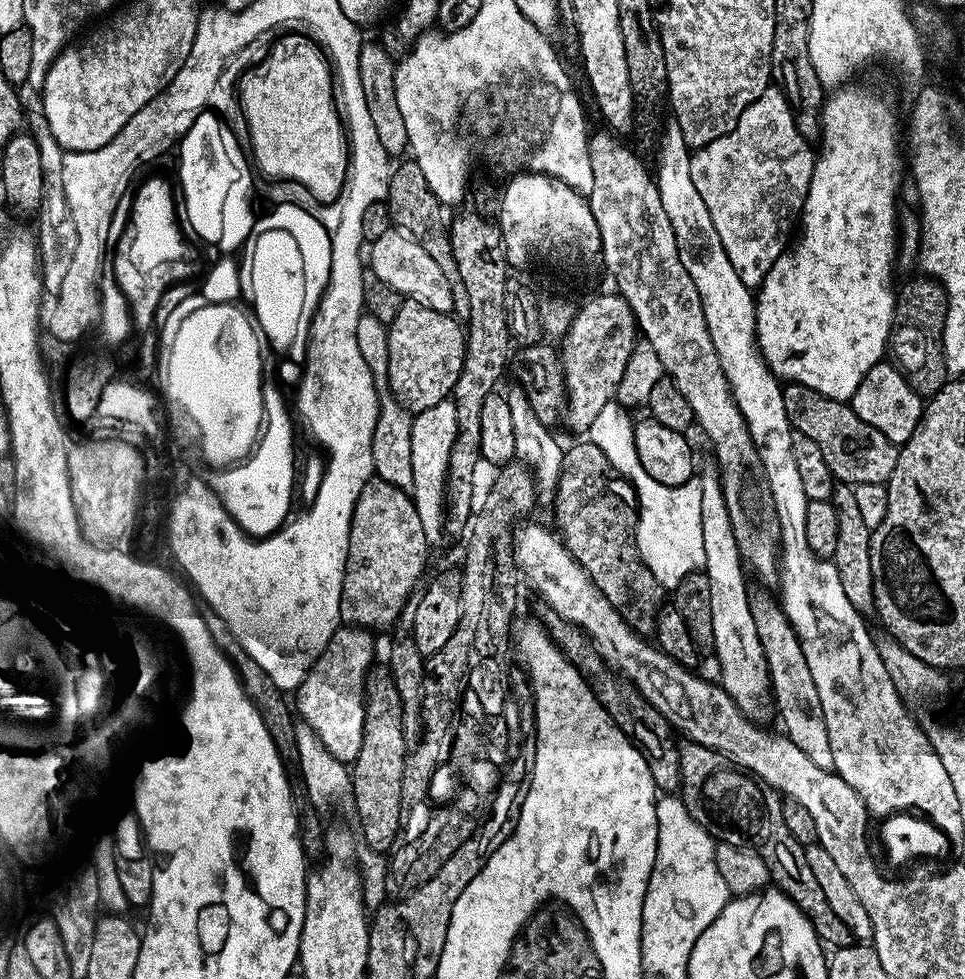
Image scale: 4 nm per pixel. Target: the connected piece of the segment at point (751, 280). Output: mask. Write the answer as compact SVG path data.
M770 86L745 110L734 130L695 149L691 157L690 182L710 210L730 266L747 288L759 289L770 266L789 247L788 235L803 213L816 165L813 145L798 134L784 93Z

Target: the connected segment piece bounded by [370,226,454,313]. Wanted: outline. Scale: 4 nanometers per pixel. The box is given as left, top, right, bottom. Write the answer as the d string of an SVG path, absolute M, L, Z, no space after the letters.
M393 226L386 230L386 234L382 234L382 238L371 241L370 248L371 275L382 278L382 282L399 292L401 297L422 302L422 306L430 306L430 310L446 313L453 311L452 288L446 282L446 274L442 274L442 266L438 266L438 262L426 254L424 247L413 236Z

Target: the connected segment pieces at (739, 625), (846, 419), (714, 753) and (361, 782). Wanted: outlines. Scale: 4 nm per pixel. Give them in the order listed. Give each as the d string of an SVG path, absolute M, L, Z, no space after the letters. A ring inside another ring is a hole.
M710 462L704 469L699 469L698 479L702 490L702 544L706 550L706 562L702 571L710 578L710 611L714 617L714 657L720 663L719 683L724 693L738 706L738 710L753 722L764 722L770 712L770 681L768 678L768 663L762 650L762 642L758 638L758 626L754 622L750 587L744 581L746 566L740 559L738 542L734 538L734 526L730 522L730 510L726 510L724 486L717 465Z
M788 382L783 385L783 390L788 421L795 431L818 442L826 458L826 466L830 466L837 481L853 486L866 482L887 485L894 474L898 448L890 442L890 438L886 438L886 434L862 422L862 418L858 418L845 401L826 398L826 394L810 390L810 386Z
M681 743L680 765L682 778L678 795L684 801L686 810L690 810L694 822L698 822L698 826L705 828L721 844L742 846L757 852L762 862L766 862L766 870L771 883L789 896L806 913L810 926L814 926L816 937L820 939L821 944L831 946L833 949L845 948L853 944L854 937L850 934L850 930L846 930L846 925L838 918L838 914L834 914L830 902L826 902L826 894L822 894L822 886L818 886L818 881L810 871L810 862L806 862L804 853L805 845L800 844L798 838L794 838L794 834L790 834L786 826L786 818L782 818L784 800L780 793L774 788L769 788L768 784L762 782L757 776L745 772L726 754L718 750L710 750L701 744Z
M384 666L373 667L366 685L366 715L364 717L364 733L362 734L362 750L358 754L356 763L351 765L352 790L351 802L356 803L356 814L363 827L363 843L375 852L391 853L397 843L400 832L400 816L405 815L402 802L402 778L404 765L408 763L410 742L404 737L404 707L400 701L400 694L391 671Z

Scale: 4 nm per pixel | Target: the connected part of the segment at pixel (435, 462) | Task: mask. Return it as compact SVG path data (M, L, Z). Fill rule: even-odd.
M451 398L430 406L430 410L415 413L412 421L412 441L410 442L410 460L414 470L414 482L411 496L416 501L418 518L432 522L445 515L446 485L448 482L448 463L450 452L458 434L458 418L454 416L454 402Z

